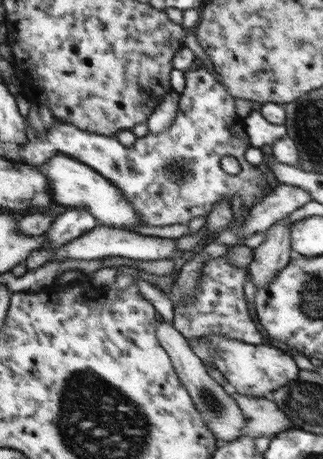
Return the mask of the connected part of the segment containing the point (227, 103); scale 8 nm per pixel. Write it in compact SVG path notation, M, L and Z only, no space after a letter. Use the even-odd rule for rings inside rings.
M201 65L185 71L186 87L180 95L178 111L171 123L169 130L160 134L148 133L143 138L137 138L131 147L119 143L116 135L101 136L97 133L90 133L75 128L70 122L60 122L54 119L52 129L44 135L38 135L27 122L27 142L21 147L20 157L26 164L40 168L48 159L52 159L55 153L64 153L79 161L84 161L93 169L97 170L106 180L110 180L116 188L125 193L125 200L130 202L133 212L140 218L142 225L146 226L172 226L174 224L188 224L194 219L207 217L210 212L223 201L230 202L234 196L243 199L243 206L248 210L256 207L262 200L265 200L266 186L268 180L262 174L259 166L254 168L250 162L246 162L244 154L250 148L250 138L246 134L246 126L240 120L240 116L234 110L234 100L228 94L227 88L218 84L214 76L207 72ZM222 156L234 156L238 159L241 170L235 175L227 174L221 167Z

